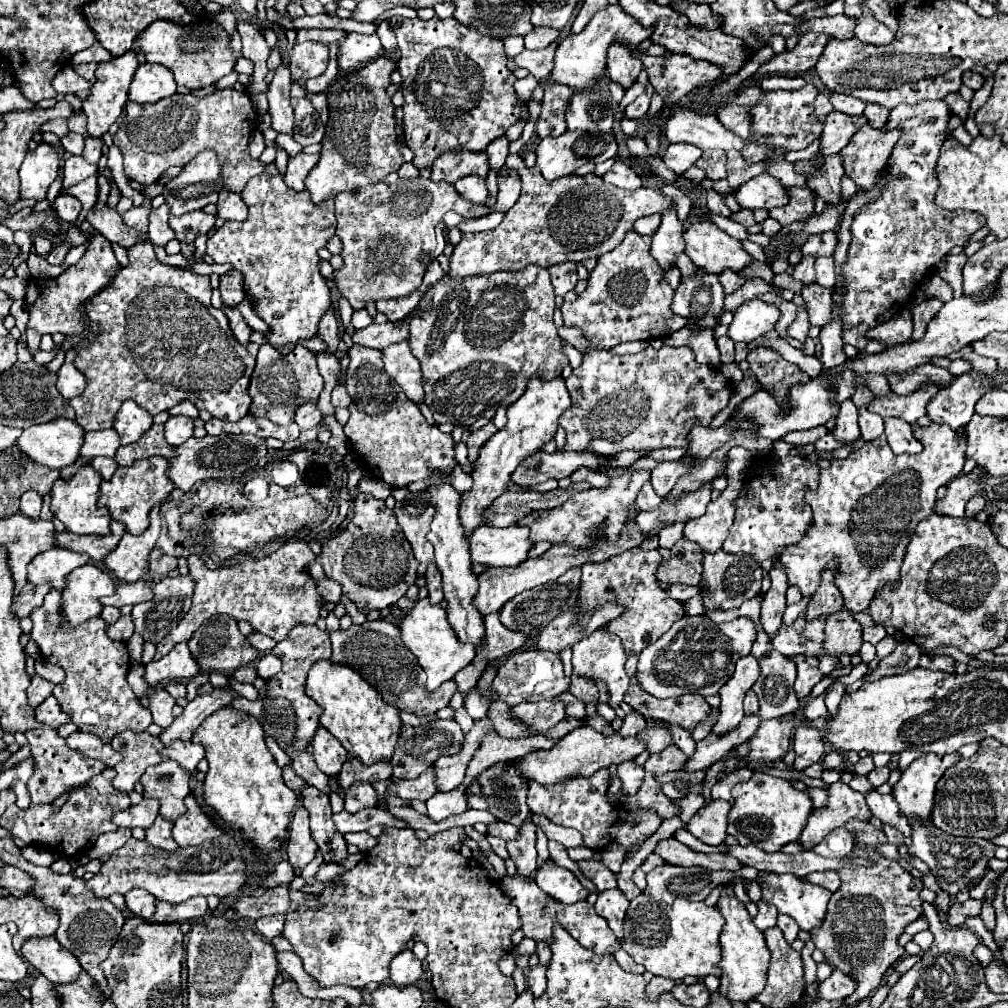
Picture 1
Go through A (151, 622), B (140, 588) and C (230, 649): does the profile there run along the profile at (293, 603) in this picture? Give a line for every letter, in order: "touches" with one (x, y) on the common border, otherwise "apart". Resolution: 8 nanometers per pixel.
A: touches (187, 611)
B: apart
C: touches (210, 618)

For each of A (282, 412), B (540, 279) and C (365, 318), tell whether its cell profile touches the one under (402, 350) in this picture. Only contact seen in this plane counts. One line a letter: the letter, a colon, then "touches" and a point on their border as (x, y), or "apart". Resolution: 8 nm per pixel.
A: apart
B: touches (419, 366)
C: apart

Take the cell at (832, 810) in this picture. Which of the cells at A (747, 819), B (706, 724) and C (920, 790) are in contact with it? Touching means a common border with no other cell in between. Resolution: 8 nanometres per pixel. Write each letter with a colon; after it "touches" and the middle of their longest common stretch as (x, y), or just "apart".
A: touches (805, 825)
B: apart
C: apart

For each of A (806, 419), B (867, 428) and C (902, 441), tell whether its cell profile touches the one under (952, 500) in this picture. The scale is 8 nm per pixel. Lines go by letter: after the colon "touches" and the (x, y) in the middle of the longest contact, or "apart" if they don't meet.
A: apart
B: apart
C: apart

